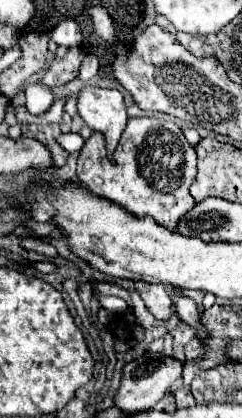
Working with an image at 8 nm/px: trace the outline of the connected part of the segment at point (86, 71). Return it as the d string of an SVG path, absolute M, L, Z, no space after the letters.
M87 53L81 63L78 78L81 80L93 78L98 73L99 69L100 64L98 58L91 53Z

